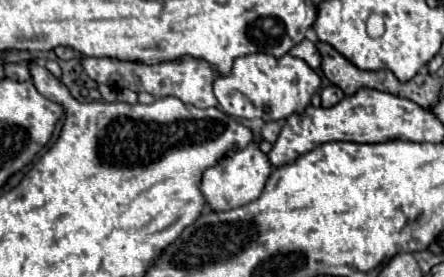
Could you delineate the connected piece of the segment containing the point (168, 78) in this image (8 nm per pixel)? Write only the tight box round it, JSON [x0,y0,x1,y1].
[81,56,217,108]

